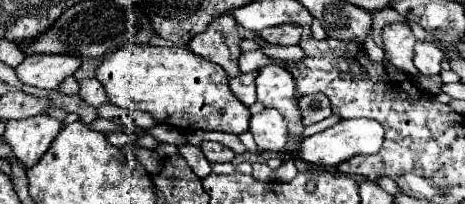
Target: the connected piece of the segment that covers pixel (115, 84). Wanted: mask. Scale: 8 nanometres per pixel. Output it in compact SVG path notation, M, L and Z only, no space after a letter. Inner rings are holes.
M123 46L103 58L97 68L97 78L105 86L111 104L149 112L157 122L173 128L185 132L217 130L229 134L243 134L249 130L251 112L229 90L227 72L223 72L219 64L211 64L209 60L195 56L189 48Z

